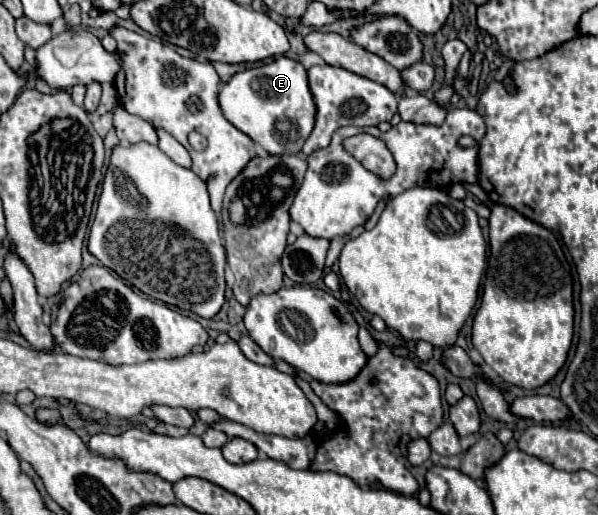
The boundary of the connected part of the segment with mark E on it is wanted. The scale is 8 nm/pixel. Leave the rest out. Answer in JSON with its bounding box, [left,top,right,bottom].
[218,56,316,156]

